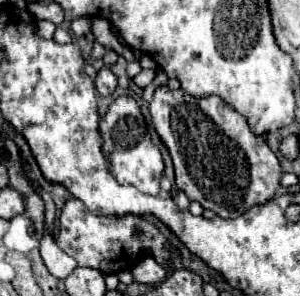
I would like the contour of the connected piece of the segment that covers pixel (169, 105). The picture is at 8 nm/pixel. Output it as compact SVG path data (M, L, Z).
M161 86L155 90L155 96L151 100L151 116L157 134L171 152L177 188L181 188L189 200L197 200L203 208L211 208L217 216L235 218L237 214L249 210L253 204L265 204L281 186L281 162L267 144L267 138L255 136L247 124L247 118L227 106L219 96L193 98L181 88L169 90L167 86Z

